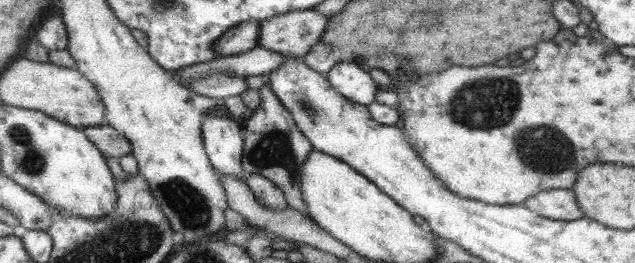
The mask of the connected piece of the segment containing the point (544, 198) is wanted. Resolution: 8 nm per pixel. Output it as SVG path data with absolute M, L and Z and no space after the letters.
M551 189L529 197L522 202L529 210L537 211L545 218L553 218L560 221L579 220L585 216L581 208L576 192L572 189Z

